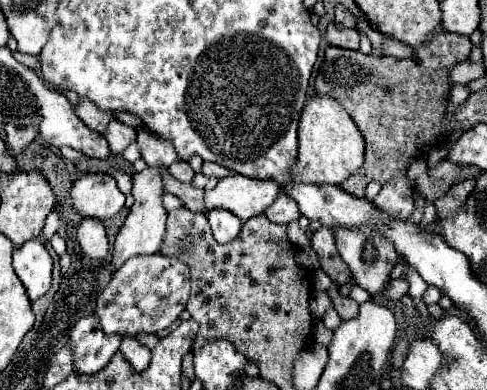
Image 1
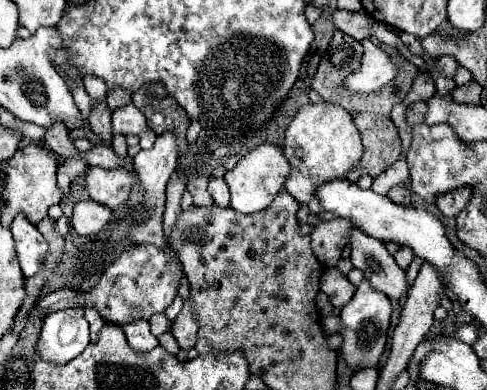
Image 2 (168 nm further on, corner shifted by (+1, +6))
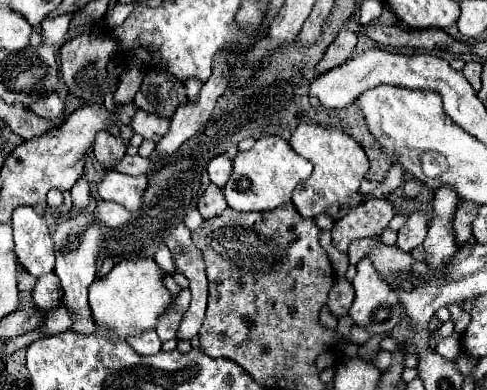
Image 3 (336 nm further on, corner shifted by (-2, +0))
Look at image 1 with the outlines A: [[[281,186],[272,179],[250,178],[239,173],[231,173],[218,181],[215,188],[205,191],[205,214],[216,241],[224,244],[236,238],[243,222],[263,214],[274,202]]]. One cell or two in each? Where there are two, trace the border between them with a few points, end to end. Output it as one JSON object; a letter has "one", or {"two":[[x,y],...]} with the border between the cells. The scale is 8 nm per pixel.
{"A":{"two":[[205,211],[215,207],[225,208],[231,211],[242,223]]}}

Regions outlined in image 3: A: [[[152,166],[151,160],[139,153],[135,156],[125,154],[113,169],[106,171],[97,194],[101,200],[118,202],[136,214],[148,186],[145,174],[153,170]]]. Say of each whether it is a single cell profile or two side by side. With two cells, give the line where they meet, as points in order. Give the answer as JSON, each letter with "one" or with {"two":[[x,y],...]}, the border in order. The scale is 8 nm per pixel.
{"A":{"two":[[112,169],[130,175],[144,175]]}}

